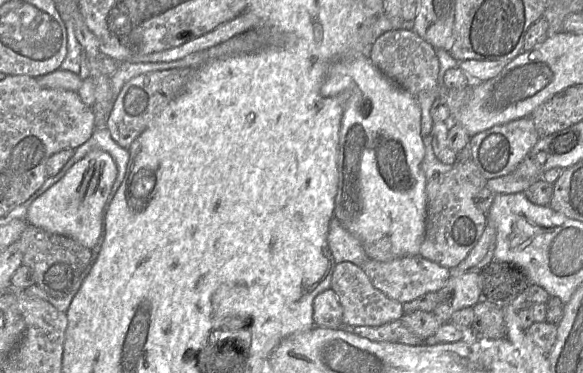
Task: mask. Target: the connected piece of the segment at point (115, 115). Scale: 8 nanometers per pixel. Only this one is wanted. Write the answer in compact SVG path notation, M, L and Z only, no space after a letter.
M177 68L140 74L127 81L115 98L106 128L113 140L125 149L147 128L150 122L184 91L189 72L194 68Z

